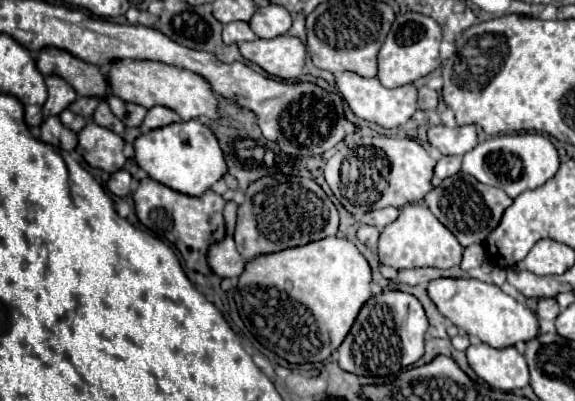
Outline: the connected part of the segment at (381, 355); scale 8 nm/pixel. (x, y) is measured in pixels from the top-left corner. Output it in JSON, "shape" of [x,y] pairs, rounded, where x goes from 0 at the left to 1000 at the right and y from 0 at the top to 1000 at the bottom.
{"shape":[[[668,726],[664,736],[650,736],[640,746],[640,756],[630,766],[619,805],[612,810],[612,825],[605,830],[605,845],[591,860],[588,875],[588,910],[616,930],[623,940],[689,940],[713,910],[720,910],[737,885],[737,835],[744,820],[744,796],[737,786],[737,771],[730,751],[720,736],[699,731],[699,726]]]}

